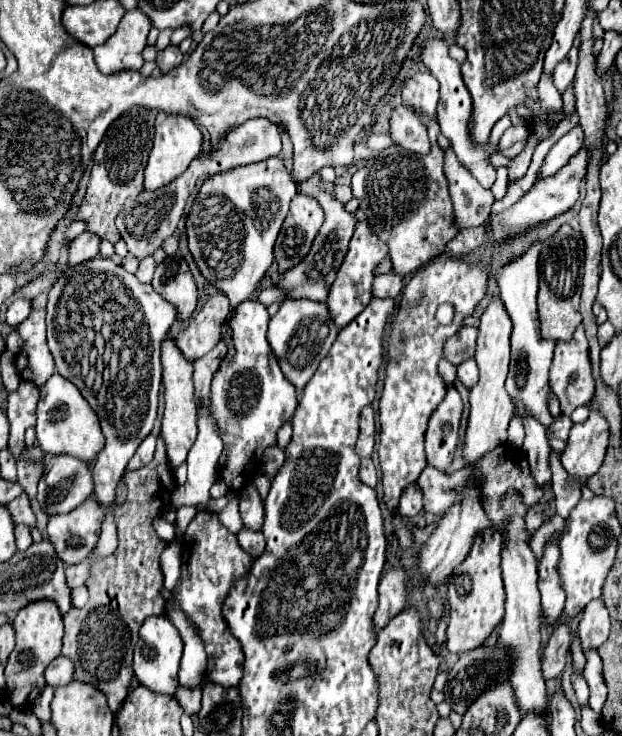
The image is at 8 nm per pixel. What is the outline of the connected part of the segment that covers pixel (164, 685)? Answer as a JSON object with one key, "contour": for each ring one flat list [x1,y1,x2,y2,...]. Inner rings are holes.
{"contour":[[150,616,140,628,140,640,134,648,132,670,136,680,158,694,174,694,178,688,178,666,182,656,182,640,176,626,166,616]]}

